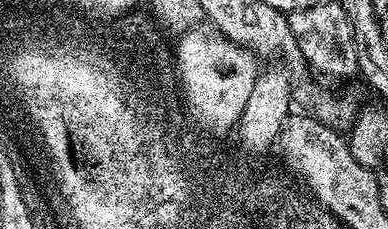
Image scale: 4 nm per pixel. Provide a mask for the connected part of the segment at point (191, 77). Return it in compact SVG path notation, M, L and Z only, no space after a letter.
M215 29L200 30L187 32L181 38L184 40L174 47L174 66L183 72L183 84L188 88L185 96L191 97L192 104L199 106L202 121L209 122L213 132L231 132L247 107L254 83L262 74L262 67L259 67L261 64L257 56L247 47L231 43Z

